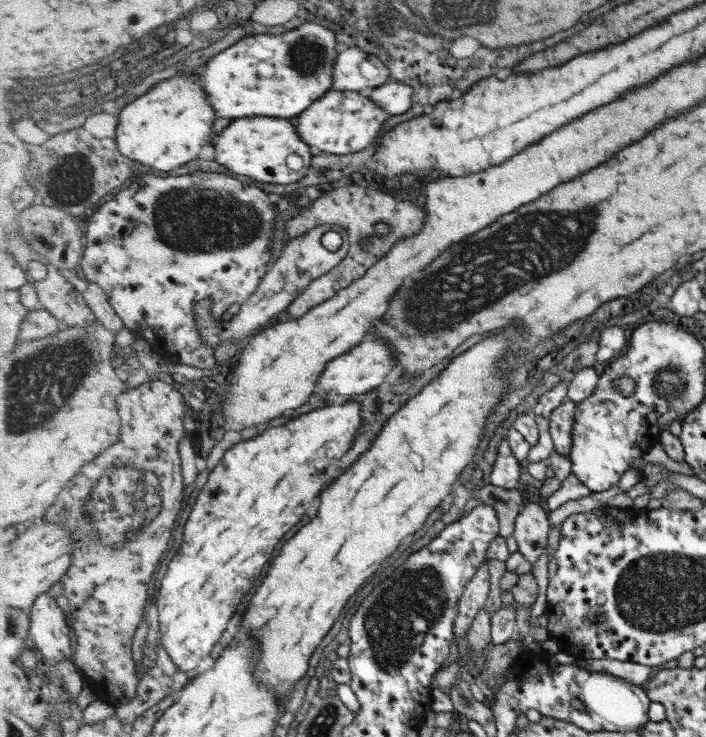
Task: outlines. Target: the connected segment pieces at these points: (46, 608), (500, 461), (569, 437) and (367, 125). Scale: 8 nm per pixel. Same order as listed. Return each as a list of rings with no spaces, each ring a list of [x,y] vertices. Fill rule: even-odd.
[[[45,593],[37,598],[31,611],[30,631],[34,647],[46,661],[73,660],[75,637],[69,616],[57,606],[55,597]]]
[[[507,439],[502,440],[496,454],[496,461],[492,467],[490,480],[499,488],[517,490],[521,480],[519,460],[514,456],[510,443]]]
[[[565,400],[559,408],[551,413],[550,432],[554,439],[557,452],[571,458],[573,452],[573,434],[576,432],[576,414],[579,412],[578,403]]]
[[[335,89],[313,102],[305,112],[293,117],[293,122],[297,122],[296,128],[309,146],[315,146],[317,150],[327,154],[353,154],[369,148],[371,142],[379,138],[383,124],[389,117],[388,111],[377,106],[367,92]]]

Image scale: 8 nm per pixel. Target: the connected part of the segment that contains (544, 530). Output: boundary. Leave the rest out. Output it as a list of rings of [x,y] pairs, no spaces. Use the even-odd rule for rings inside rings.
[[[535,502],[521,507],[516,518],[514,538],[519,550],[531,562],[537,562],[539,554],[549,546],[549,515],[547,510]]]

